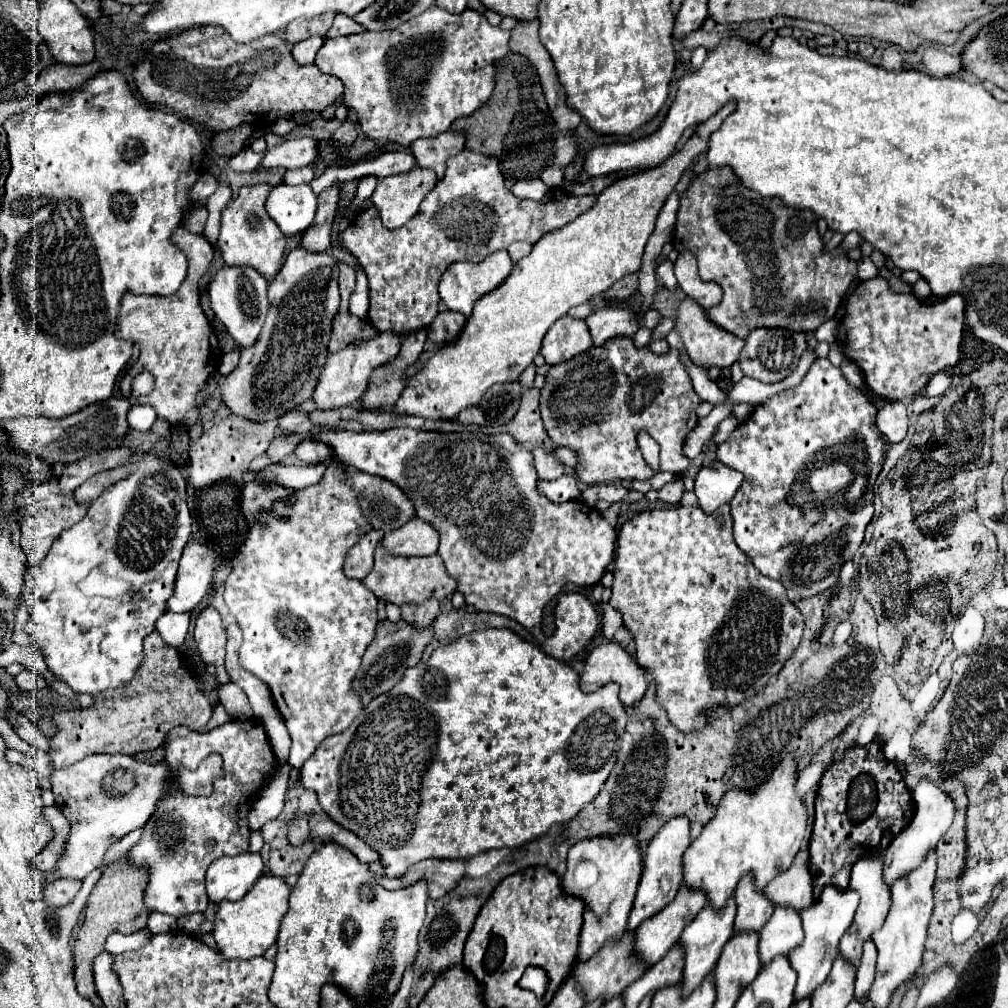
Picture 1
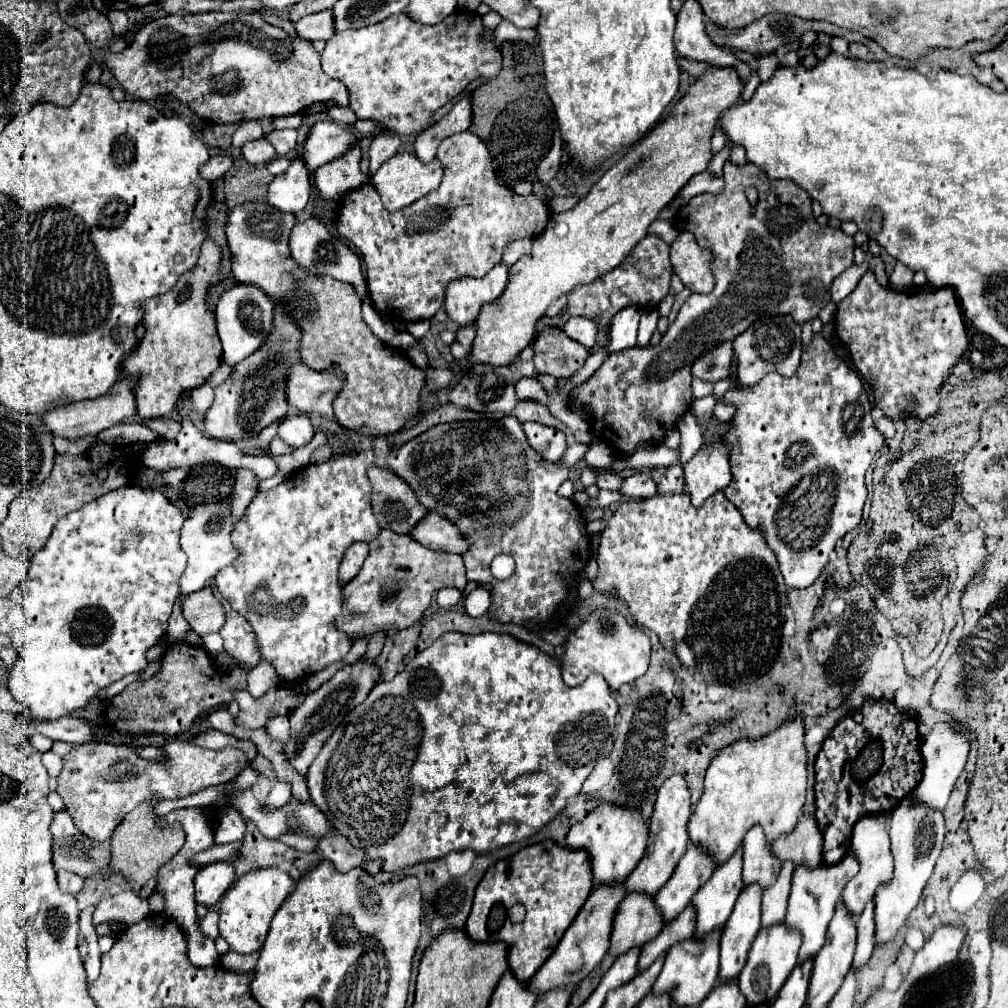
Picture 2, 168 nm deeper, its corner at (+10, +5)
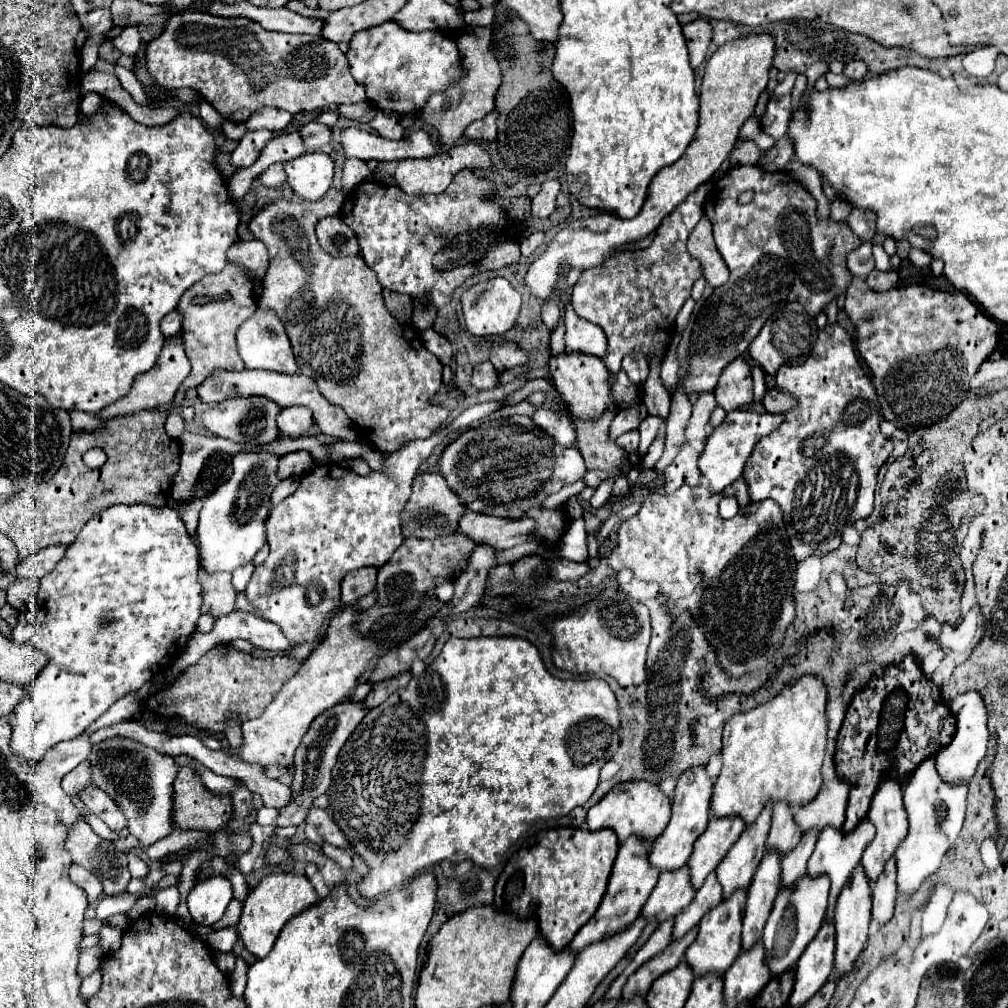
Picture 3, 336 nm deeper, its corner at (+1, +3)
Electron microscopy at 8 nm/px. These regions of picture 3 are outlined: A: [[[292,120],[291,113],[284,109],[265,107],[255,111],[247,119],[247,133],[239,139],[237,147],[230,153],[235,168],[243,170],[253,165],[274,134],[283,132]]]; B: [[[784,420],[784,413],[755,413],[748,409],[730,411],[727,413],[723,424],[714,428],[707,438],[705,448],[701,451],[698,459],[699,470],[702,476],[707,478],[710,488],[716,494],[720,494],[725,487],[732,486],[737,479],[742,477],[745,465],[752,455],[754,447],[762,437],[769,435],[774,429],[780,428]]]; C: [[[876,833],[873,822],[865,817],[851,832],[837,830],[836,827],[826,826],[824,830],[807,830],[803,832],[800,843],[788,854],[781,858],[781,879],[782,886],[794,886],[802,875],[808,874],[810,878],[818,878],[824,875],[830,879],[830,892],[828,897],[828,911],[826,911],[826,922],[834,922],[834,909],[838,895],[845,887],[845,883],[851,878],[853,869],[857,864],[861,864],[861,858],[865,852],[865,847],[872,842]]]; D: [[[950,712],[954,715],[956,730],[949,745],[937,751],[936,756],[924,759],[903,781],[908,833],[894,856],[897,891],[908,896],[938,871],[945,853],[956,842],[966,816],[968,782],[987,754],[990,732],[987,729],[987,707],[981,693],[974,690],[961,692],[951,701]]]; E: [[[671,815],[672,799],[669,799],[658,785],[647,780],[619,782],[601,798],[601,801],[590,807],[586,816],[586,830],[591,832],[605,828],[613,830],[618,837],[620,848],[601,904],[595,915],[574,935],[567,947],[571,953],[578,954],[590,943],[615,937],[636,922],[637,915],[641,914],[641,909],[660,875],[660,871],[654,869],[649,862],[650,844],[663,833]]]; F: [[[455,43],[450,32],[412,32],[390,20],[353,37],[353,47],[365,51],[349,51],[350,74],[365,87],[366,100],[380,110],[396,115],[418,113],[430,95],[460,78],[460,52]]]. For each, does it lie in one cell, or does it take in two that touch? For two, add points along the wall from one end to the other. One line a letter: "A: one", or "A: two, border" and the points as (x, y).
A: two, border (248, 130), (268, 128), (274, 133)
B: one
C: two, border (820, 830), (807, 861), (806, 873)
D: two, border (936, 756), (936, 771), (944, 780), (951, 783), (967, 782)
E: two, border (650, 843), (636, 834), (631, 834), (620, 844)
F: one

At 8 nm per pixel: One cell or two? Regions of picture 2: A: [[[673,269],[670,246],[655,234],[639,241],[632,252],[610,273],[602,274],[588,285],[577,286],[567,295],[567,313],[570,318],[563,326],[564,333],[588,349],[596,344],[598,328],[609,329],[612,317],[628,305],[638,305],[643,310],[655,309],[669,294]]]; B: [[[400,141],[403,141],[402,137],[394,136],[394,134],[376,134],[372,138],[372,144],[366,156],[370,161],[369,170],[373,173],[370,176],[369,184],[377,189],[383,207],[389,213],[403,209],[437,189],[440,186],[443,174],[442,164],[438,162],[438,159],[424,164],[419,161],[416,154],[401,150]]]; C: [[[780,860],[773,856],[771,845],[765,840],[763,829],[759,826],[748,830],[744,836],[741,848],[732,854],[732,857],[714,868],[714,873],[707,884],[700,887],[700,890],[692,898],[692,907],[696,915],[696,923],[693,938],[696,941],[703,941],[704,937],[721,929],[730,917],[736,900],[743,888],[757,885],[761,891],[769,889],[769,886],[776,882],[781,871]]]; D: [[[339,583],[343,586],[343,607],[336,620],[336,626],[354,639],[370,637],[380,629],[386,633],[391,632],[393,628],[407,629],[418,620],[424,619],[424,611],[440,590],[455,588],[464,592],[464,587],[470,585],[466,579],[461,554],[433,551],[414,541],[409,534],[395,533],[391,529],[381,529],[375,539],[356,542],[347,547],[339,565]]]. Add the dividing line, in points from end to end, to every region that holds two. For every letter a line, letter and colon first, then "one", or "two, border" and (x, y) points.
A: two, border (571, 316), (580, 315), (594, 319), (598, 327)
B: two, border (400, 149), (387, 159), (373, 173)
C: two, border (741, 848), (741, 878), (744, 887)
D: two, border (368, 541), (368, 552), (361, 567), (352, 578), (342, 585)

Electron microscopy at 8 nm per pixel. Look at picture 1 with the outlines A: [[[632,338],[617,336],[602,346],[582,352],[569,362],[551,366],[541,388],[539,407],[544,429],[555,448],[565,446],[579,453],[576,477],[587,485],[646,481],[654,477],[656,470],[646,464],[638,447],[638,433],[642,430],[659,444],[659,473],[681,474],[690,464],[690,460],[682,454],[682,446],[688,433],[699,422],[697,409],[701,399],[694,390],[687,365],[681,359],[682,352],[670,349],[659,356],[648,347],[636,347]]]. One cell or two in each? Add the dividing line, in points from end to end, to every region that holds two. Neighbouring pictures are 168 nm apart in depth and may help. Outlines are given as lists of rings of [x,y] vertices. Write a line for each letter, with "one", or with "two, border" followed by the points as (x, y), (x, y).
A: one

